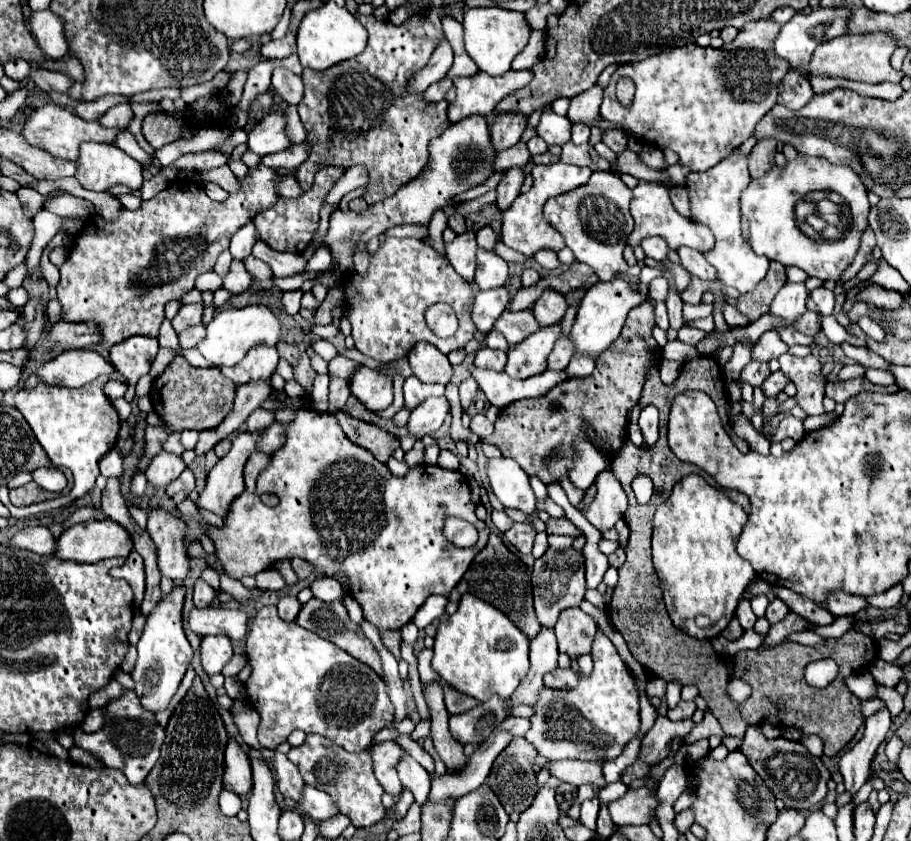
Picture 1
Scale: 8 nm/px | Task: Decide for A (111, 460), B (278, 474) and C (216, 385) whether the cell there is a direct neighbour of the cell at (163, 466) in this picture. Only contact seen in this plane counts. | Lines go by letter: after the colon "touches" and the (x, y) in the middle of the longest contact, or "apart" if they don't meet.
A: apart
B: apart
C: touches (151, 459)

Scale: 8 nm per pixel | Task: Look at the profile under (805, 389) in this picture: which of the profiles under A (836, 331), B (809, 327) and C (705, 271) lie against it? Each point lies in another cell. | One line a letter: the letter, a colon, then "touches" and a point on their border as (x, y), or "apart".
A: apart
B: apart
C: apart

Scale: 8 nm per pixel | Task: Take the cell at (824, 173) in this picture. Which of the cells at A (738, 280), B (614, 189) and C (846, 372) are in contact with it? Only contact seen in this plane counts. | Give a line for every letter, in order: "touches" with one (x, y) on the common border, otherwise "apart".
A: touches (758, 254)
B: apart
C: apart

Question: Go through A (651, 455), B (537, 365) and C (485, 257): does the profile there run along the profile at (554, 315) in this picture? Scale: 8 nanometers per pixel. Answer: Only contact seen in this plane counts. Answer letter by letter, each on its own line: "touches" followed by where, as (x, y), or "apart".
A: apart
B: touches (549, 324)
C: apart

